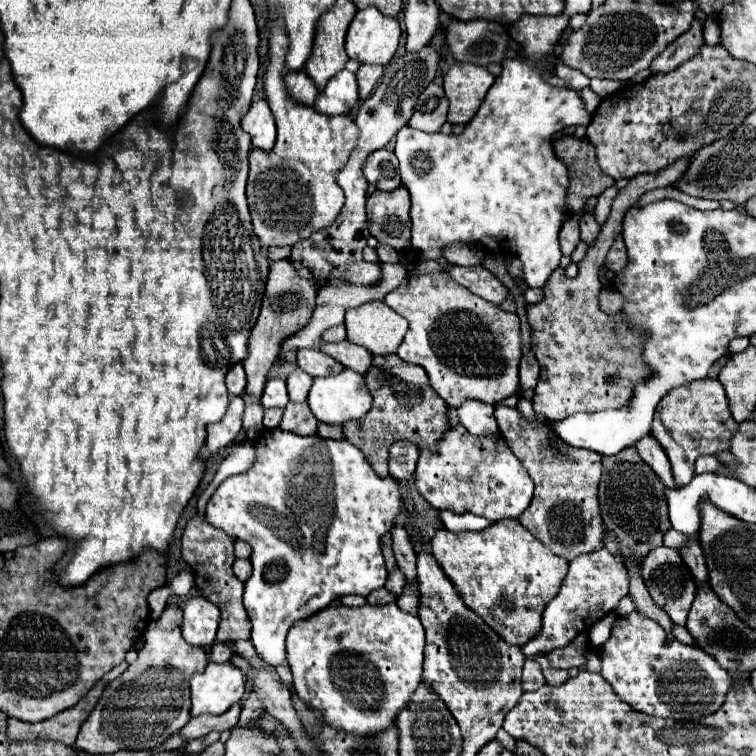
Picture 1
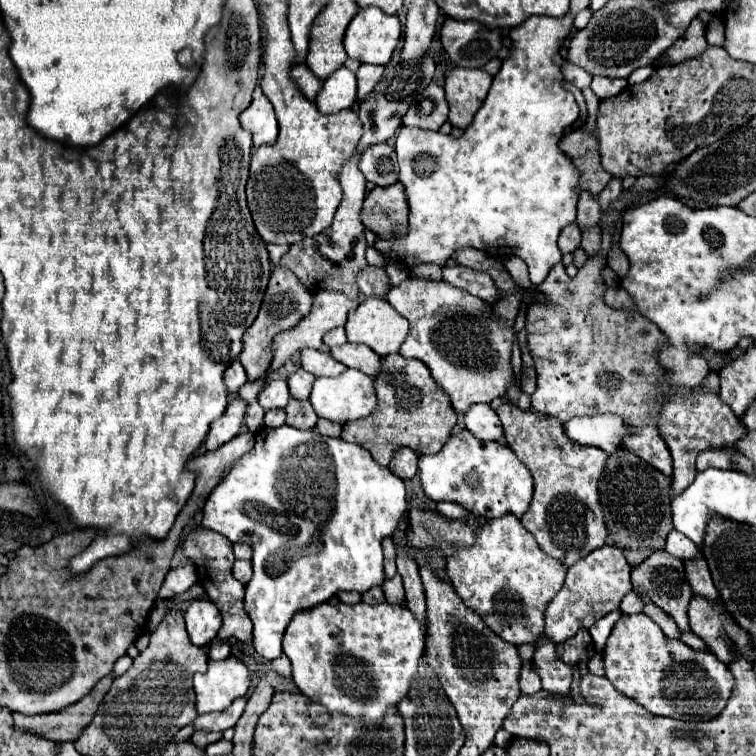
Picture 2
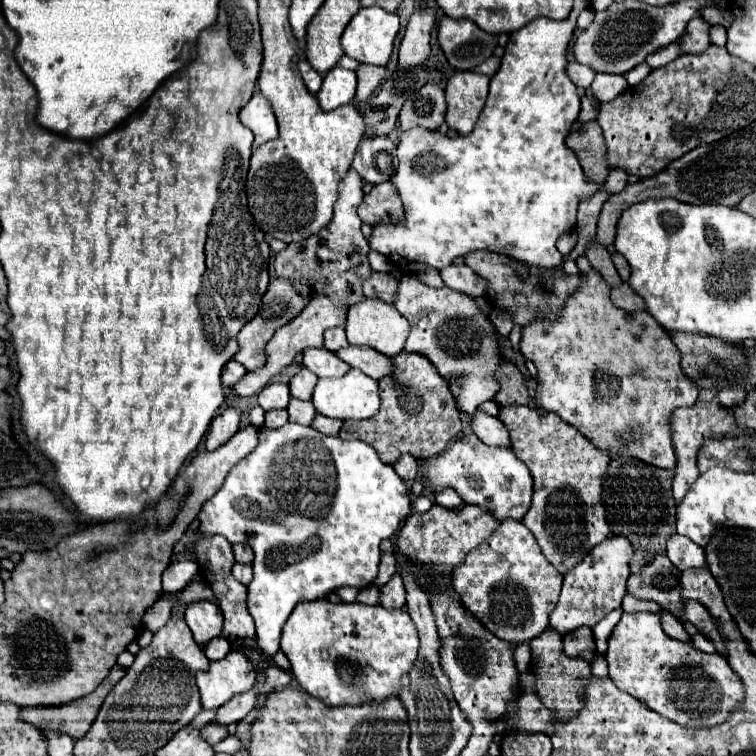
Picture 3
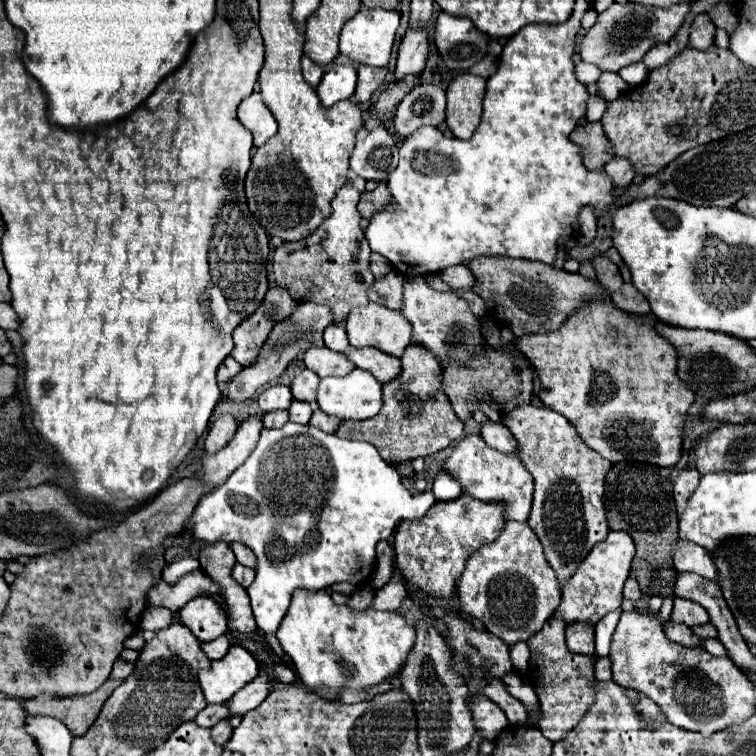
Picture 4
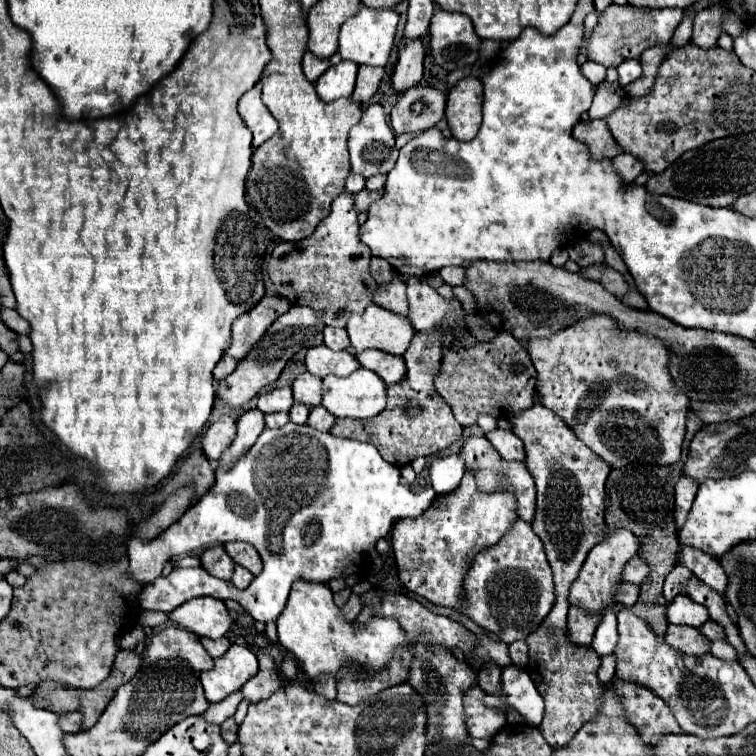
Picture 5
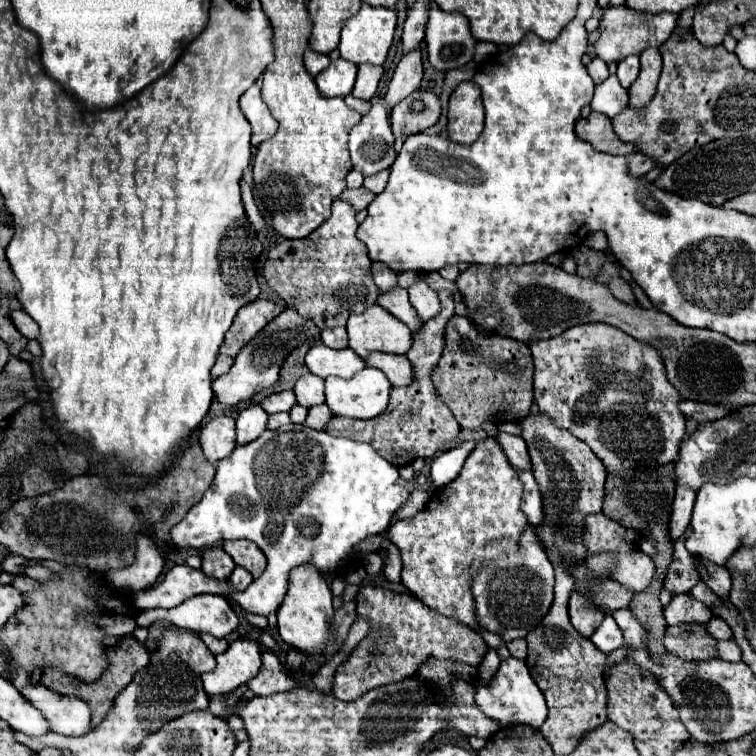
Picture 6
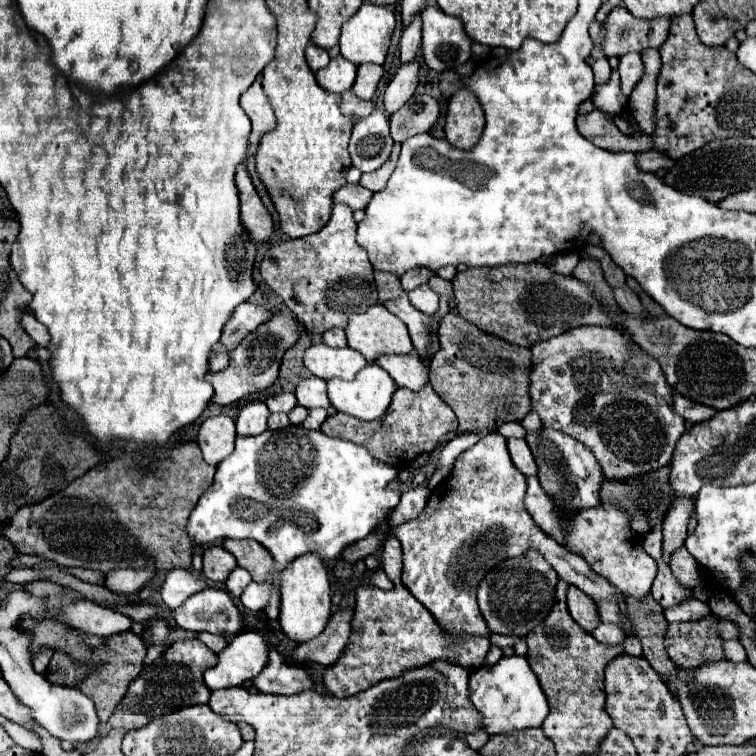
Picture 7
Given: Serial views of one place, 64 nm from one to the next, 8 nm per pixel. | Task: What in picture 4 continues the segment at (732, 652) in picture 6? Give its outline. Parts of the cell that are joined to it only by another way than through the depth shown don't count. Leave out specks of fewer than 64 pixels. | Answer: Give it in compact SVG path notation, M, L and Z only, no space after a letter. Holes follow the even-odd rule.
M706 638L706 640L702 640L704 642L704 650L706 652L712 652L714 656L724 656L726 654L726 648L722 646L722 642L720 640L716 640L716 638Z

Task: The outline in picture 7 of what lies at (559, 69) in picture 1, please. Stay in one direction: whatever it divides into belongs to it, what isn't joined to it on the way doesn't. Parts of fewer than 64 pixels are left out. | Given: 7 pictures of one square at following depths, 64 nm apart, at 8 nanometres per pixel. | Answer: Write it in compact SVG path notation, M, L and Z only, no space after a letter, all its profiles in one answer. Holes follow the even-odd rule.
M598 58L598 60L594 60L594 64L592 64L592 72L594 72L594 80L596 80L596 84L604 84L604 82L608 82L608 78L610 78L610 66L608 66L608 60L606 60L606 58Z

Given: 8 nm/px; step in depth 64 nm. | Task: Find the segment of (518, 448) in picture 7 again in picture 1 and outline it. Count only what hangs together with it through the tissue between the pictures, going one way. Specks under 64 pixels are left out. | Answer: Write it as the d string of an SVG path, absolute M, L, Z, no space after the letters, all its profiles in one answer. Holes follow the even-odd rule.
M468 400L468 402L462 402L460 408L456 408L456 414L460 418L460 424L470 434L482 436L482 434L498 432L498 424L494 420L494 406L492 404Z

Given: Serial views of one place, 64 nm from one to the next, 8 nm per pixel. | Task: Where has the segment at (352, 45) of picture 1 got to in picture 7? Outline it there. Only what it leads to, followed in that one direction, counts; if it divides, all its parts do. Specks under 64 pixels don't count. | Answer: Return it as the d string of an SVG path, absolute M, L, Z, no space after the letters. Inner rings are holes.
M364 2L360 6L360 10L342 26L340 54L356 66L366 64L366 62L384 64L388 48L390 48L390 38L392 38L394 26L396 26L396 16L392 10L388 10L386 6L376 6L376 4Z

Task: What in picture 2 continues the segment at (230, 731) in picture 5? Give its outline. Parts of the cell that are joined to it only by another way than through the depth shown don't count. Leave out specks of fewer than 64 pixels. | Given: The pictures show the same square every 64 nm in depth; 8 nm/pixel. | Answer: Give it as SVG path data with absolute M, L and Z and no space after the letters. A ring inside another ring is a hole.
M196 732L196 734L192 734L192 736L190 736L192 744L194 744L194 746L200 746L200 748L206 748L208 744L212 744L212 742L220 740L220 738L222 738L222 734L220 734L220 732L210 732L210 734Z

